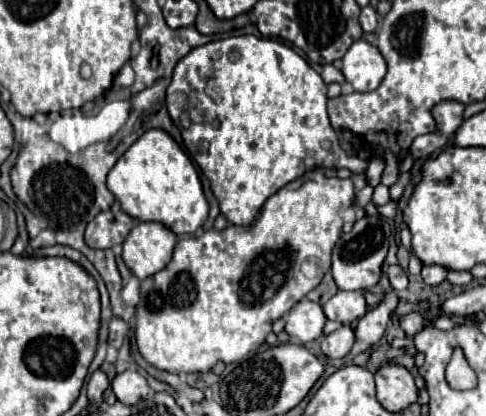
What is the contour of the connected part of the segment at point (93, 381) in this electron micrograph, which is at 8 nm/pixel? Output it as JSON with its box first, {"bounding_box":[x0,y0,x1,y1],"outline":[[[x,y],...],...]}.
{"bounding_box":[88,370,110,400],"outline":[[[96,370],[88,380],[88,400],[102,400],[102,394],[108,386],[110,386],[108,376],[102,370]]]}

